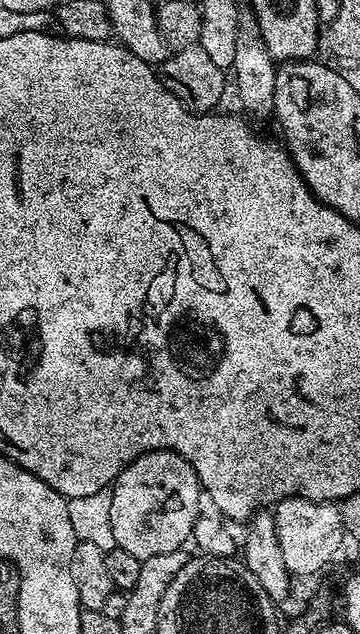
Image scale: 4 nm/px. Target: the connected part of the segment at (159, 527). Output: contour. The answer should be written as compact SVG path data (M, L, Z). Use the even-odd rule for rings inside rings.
M150 449L137 455L126 468L120 470L110 486L110 492L110 527L114 527L117 550L145 561L150 559L150 555L163 555L165 551L174 551L189 544L192 528L201 512L202 490L194 467L181 453L169 449Z

